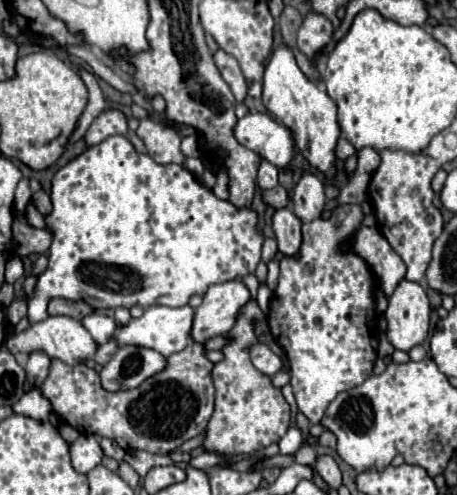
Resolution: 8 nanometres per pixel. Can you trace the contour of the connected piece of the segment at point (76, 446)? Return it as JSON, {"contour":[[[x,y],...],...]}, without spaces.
{"contour":[[[80,435],[70,445],[70,461],[78,473],[88,473],[96,465],[100,465],[102,457],[104,457],[104,453],[94,435]]]}

